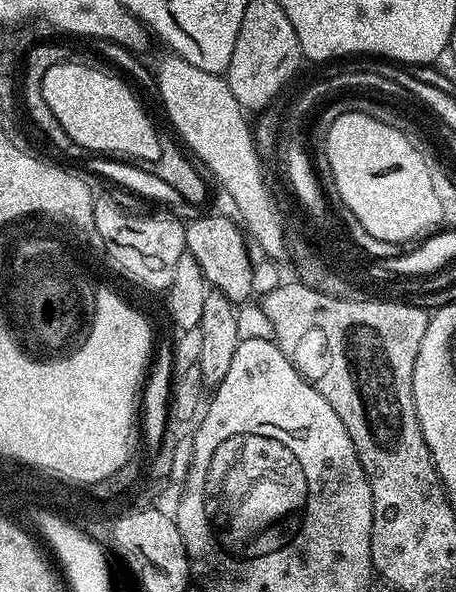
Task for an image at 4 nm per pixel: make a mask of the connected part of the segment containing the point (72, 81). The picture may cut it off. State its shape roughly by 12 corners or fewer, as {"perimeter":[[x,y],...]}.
{"perimeter":[[101,68],[43,74],[51,114],[89,154],[152,162],[161,136]]}

